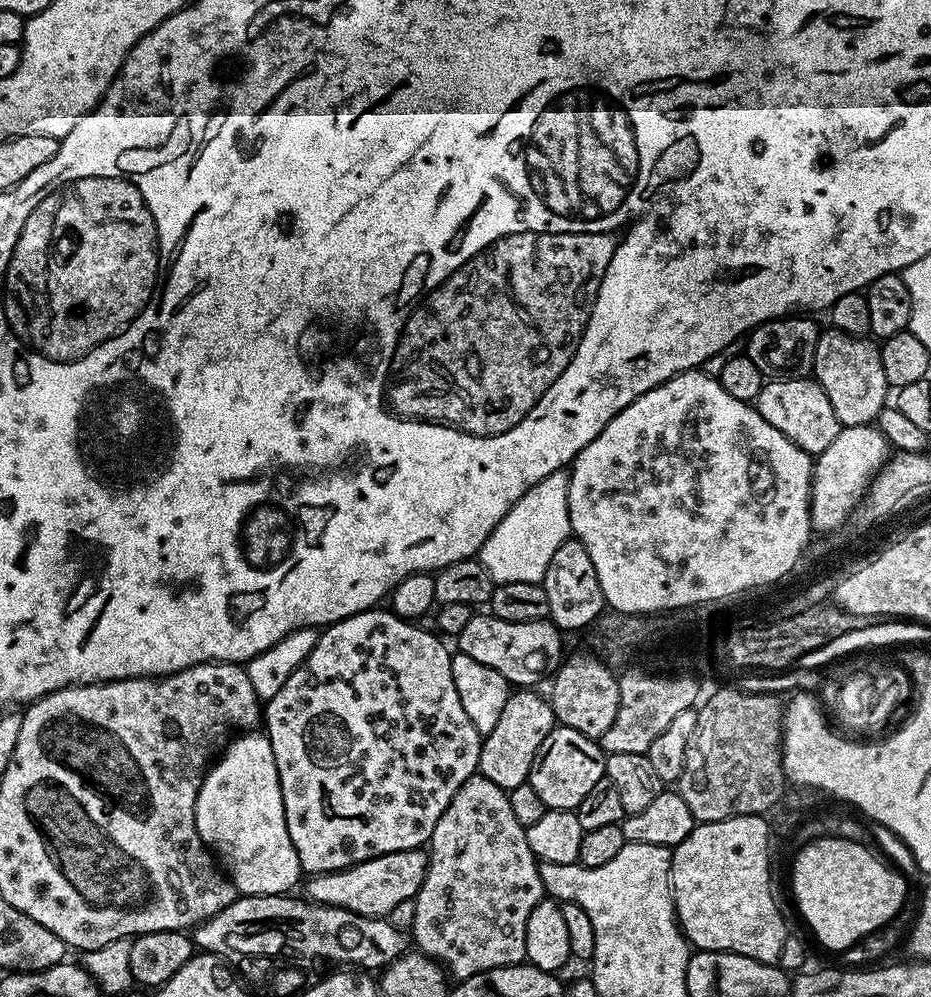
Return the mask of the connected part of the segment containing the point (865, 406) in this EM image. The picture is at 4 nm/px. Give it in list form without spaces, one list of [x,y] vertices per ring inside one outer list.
[[[833,327],[821,331],[811,375],[830,398],[838,422],[845,428],[879,421],[880,411],[889,403],[890,389],[886,370],[882,370],[880,349],[877,341],[868,336],[851,336]]]

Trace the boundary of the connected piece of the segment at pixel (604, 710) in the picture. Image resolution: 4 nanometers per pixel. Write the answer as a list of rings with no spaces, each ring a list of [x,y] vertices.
[[[574,654],[561,663],[553,675],[552,694],[548,696],[557,723],[578,730],[587,737],[598,740],[613,725],[618,710],[619,679],[598,660],[584,654]]]

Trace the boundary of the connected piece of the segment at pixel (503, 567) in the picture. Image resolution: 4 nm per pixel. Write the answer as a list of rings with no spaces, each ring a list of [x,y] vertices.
[[[561,470],[542,478],[518,502],[514,502],[508,513],[498,522],[496,529],[486,538],[486,542],[480,548],[478,559],[484,569],[491,574],[496,584],[506,582],[534,582],[541,583],[546,574],[546,566],[550,566],[550,558],[558,551],[558,546],[566,542],[572,536],[570,526],[570,475],[567,471]]]

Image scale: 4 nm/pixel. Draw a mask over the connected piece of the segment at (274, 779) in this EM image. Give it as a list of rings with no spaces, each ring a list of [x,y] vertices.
[[[252,730],[241,735],[244,737],[234,741],[220,761],[218,756],[205,771],[196,799],[196,833],[201,844],[214,853],[239,895],[283,896],[293,891],[302,869],[294,842],[290,842],[290,830],[286,830],[274,750],[267,735],[258,733]]]

